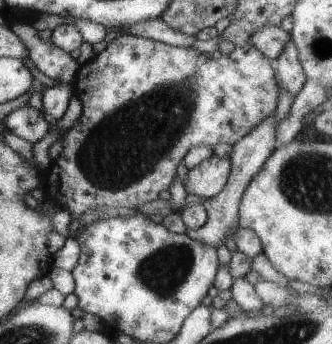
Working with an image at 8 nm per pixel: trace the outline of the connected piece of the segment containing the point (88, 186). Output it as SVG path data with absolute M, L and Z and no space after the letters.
M117 33L111 42L101 46L99 54L80 65L74 80L71 82L73 95L82 104L82 111L74 125L69 130L66 130L66 133L62 134L62 150L45 171L42 185L44 197L51 200L57 208L66 210L70 214L71 219L88 212L93 206L123 206L135 209L136 206L144 202L151 202L151 200L157 199L159 192L168 190L169 186L171 186L171 182L176 176L175 170L177 170L177 166L182 162L182 158L189 148L197 145L214 146L224 142L237 142L237 140L263 121L266 116L273 114L275 103L277 102L278 87L273 65L274 63L271 63L268 58L265 58L248 42L235 46L229 55L223 55L218 50L202 53L192 47L172 47L151 39Z

